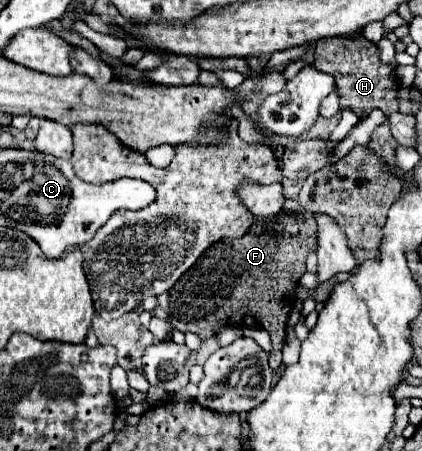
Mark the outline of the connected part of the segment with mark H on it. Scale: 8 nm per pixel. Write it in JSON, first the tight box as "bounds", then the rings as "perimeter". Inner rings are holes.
{"bounds":[313,37,397,117],"perimeter":[[[331,37],[317,41],[313,67],[335,77],[337,89],[341,93],[341,109],[351,107],[355,113],[359,113],[359,117],[375,107],[381,109],[385,115],[397,111],[395,71],[381,63],[375,43],[367,41],[365,37],[359,37],[355,41],[349,37]]]}

